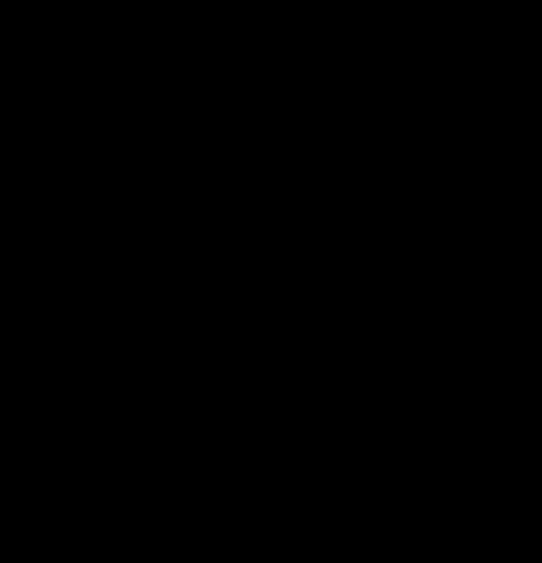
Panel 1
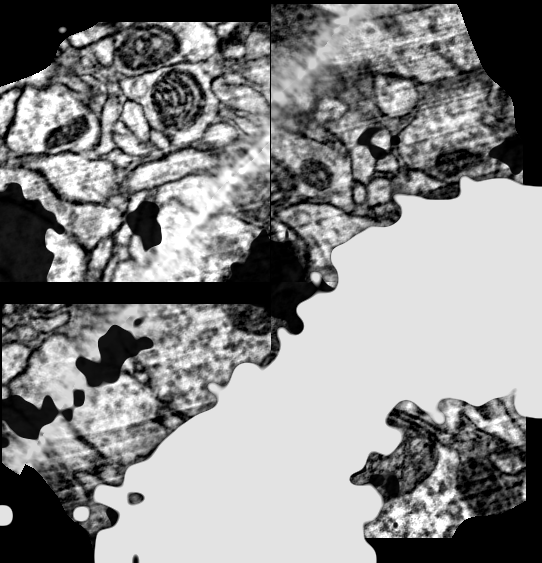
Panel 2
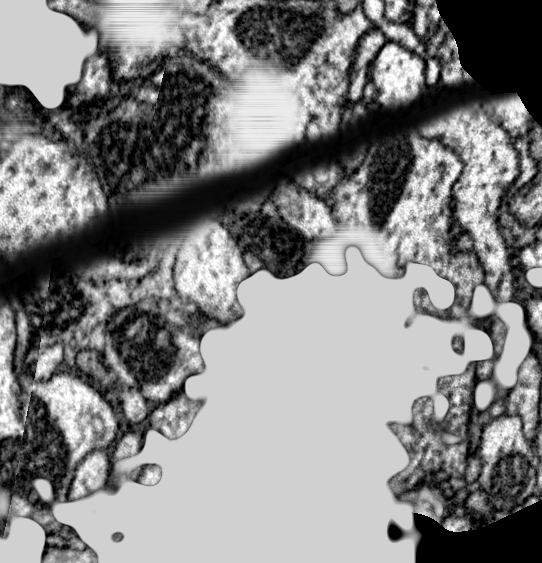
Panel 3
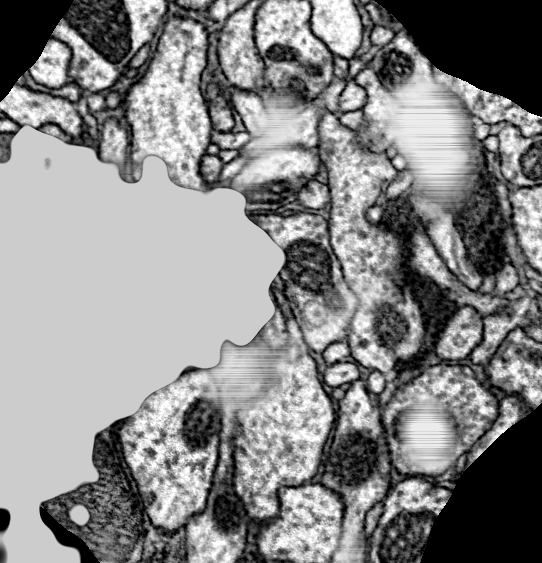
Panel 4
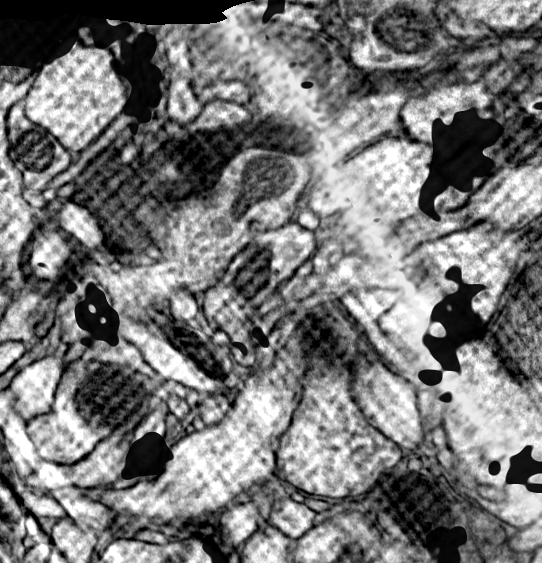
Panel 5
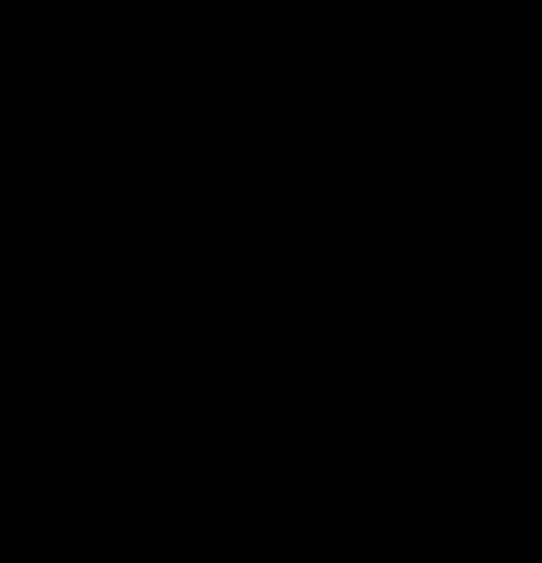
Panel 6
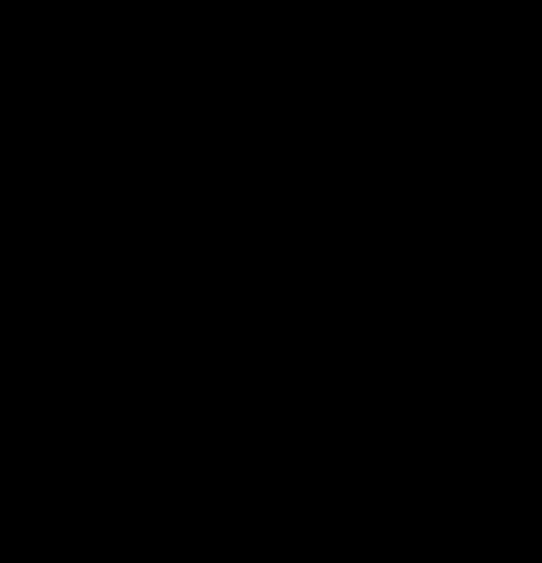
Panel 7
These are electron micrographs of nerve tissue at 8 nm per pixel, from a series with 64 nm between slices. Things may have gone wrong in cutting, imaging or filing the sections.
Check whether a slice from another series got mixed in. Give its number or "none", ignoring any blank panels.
3

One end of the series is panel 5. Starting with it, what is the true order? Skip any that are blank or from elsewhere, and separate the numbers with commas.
5, 4, 2

